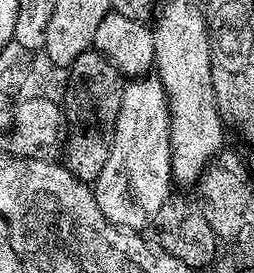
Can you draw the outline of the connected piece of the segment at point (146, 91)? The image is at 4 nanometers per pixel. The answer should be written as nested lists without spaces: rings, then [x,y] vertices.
[[[147,74],[141,78],[134,78],[125,85],[123,97],[120,101],[119,114],[117,114],[114,120],[112,133],[114,133],[114,137],[108,141],[110,153],[108,154],[107,162],[104,163],[103,170],[100,171],[97,180],[92,184],[94,197],[100,206],[100,210],[104,214],[104,218],[108,218],[108,222],[112,222],[118,228],[142,230],[149,225],[151,218],[156,214],[156,210],[160,210],[160,206],[164,206],[164,202],[172,194],[172,188],[170,188],[170,184],[172,185],[172,177],[170,175],[170,103],[166,97],[164,86],[161,81],[158,80],[157,75]]]

